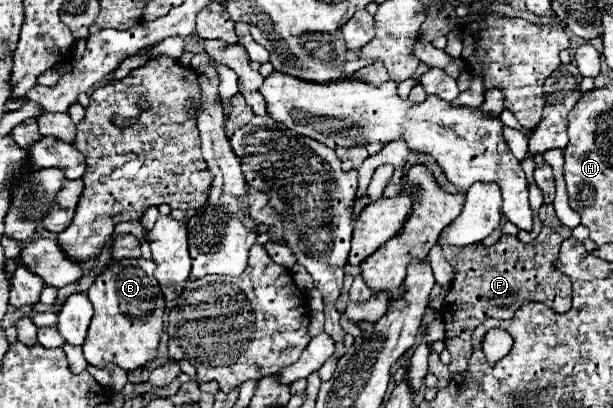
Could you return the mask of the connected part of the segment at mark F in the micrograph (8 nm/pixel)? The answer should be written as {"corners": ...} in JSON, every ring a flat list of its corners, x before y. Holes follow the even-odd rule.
{"corners":[[547,163,535,169,535,181,545,195,545,203,539,209,539,219,543,223,543,229,541,229,541,235,537,237,537,241,525,245,513,235,503,235,491,247,479,247,479,245,451,247,451,245,443,245,445,259,457,271,453,285,451,285,451,291,445,297,445,305,441,309,441,319,443,319,445,331,447,331,445,343,447,343,447,349,451,353,451,363,449,363,451,375,465,373,467,361,473,353,471,335,485,319,489,319,489,317,511,319,513,313,527,299,541,301,557,313,569,311,571,281,567,275,563,275,555,269,555,261,559,255,561,241,571,237,571,229,561,225,561,221,555,217,555,209,553,209,555,181,553,181,553,171],[557,229,559,229,559,245,553,245,553,243,549,243,549,239,553,239,553,235,557,235]]}

